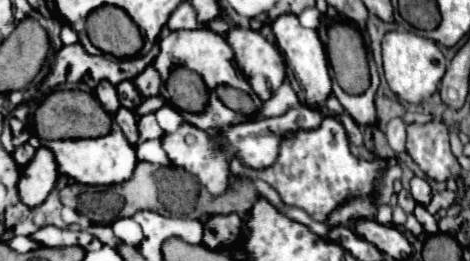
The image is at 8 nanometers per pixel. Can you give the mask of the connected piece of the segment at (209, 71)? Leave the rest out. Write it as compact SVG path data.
M204 26L196 28L196 30L176 30L160 40L160 54L154 60L154 68L160 72L162 80L166 82L170 72L178 66L186 66L186 68L194 70L196 74L200 74L204 84L210 90L214 90L220 84L228 84L228 86L234 86L234 88L240 88L240 90L246 90L248 94L252 94L250 84L244 80L244 76L236 68L234 52L232 52L230 44L226 42L226 36L216 34Z

